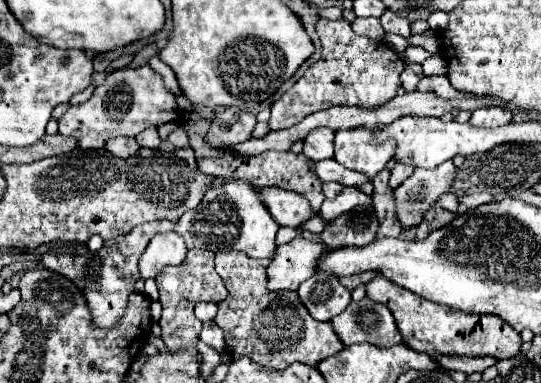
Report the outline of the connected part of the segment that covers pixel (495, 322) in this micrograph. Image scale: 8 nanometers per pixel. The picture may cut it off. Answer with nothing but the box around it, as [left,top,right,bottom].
[367,276,521,358]

